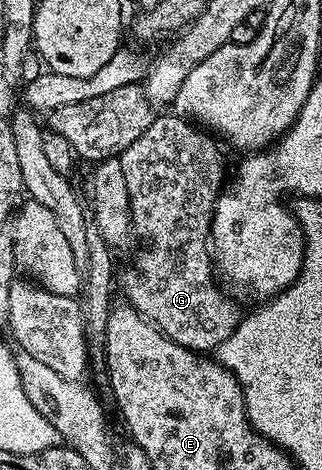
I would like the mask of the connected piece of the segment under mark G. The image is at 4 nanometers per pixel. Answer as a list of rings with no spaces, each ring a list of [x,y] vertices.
[[[154,116],[151,127],[147,127],[147,131],[119,155],[121,170],[127,175],[133,232],[136,240],[145,244],[137,257],[137,269],[127,270],[122,277],[120,274],[119,285],[125,288],[124,300],[146,321],[152,321],[160,333],[170,341],[205,355],[215,351],[223,339],[237,330],[243,316],[236,303],[208,277],[209,269],[211,273],[215,265],[211,256],[213,206],[223,192],[225,157],[216,145],[218,142],[208,132],[184,117],[168,116]]]

